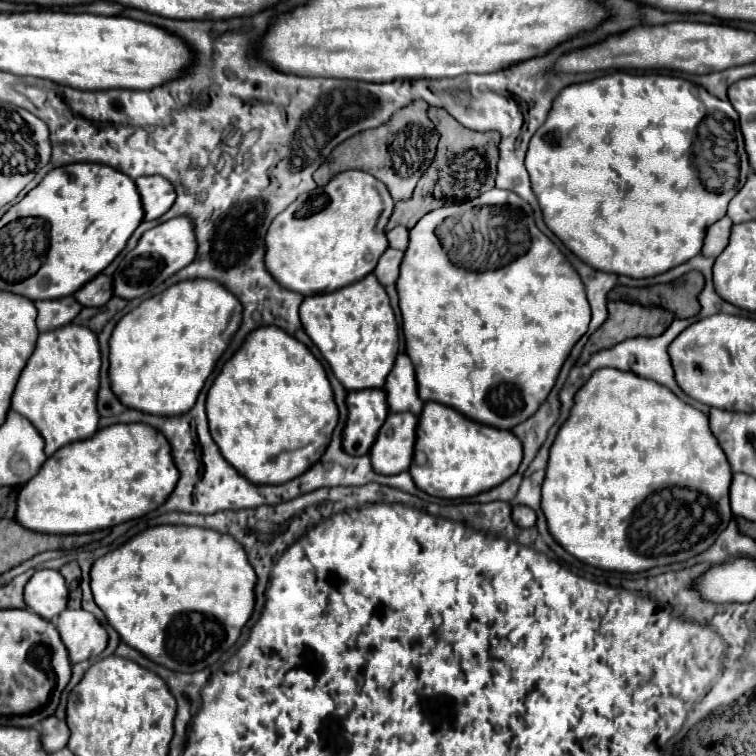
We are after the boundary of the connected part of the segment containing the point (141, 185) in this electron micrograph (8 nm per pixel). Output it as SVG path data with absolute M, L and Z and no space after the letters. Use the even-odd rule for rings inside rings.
M141 176L135 180L141 200L143 200L143 210L145 210L145 220L155 220L163 216L175 202L175 186L163 178L163 176Z

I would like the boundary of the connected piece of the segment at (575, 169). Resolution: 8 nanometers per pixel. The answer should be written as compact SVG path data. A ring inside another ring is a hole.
M627 72L605 74L601 78L593 78L587 82L565 86L557 94L557 98L553 100L553 108L549 112L549 118L531 138L525 166L527 166L527 172L533 180L533 192L539 200L541 210L543 210L543 220L545 220L547 228L585 264L589 264L597 270L623 274L623 276L631 276L631 278L657 276L657 274L669 272L671 268L697 256L703 248L707 228L725 216L729 200L739 192L739 188L745 184L747 174L751 172L749 162L747 162L747 152L743 148L739 116L729 102L721 102L719 98L709 94L705 88L701 88L685 78L679 78L679 76L627 74Z

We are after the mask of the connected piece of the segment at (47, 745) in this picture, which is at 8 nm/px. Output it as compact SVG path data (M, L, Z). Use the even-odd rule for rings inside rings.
M49 716L45 718L41 724L39 724L39 730L41 730L41 742L43 742L43 748L51 754L51 752L57 752L61 748L67 746L69 742L69 726L65 720L57 718L57 716Z

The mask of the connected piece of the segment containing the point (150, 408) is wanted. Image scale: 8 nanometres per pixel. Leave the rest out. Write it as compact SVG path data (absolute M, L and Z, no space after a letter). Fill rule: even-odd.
M195 278L169 286L165 292L143 300L135 310L125 314L109 340L109 380L115 396L129 408L157 416L177 416L191 410L205 380L213 372L217 360L227 350L231 338L241 326L243 306L221 282Z

